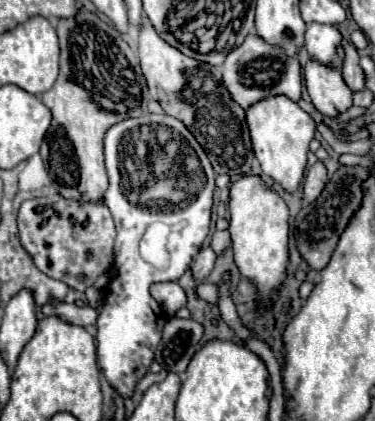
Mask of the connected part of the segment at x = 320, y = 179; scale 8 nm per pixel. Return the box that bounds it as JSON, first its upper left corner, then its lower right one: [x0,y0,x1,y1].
[305,161,327,203]

